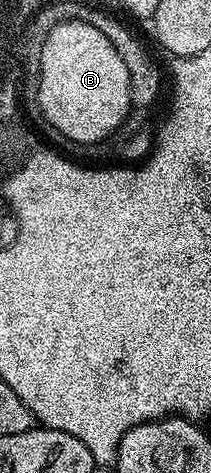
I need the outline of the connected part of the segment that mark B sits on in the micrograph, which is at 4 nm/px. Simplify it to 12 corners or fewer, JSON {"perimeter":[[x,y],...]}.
{"perimeter":[[95,25],[51,29],[35,95],[57,135],[105,143],[133,106]]}

